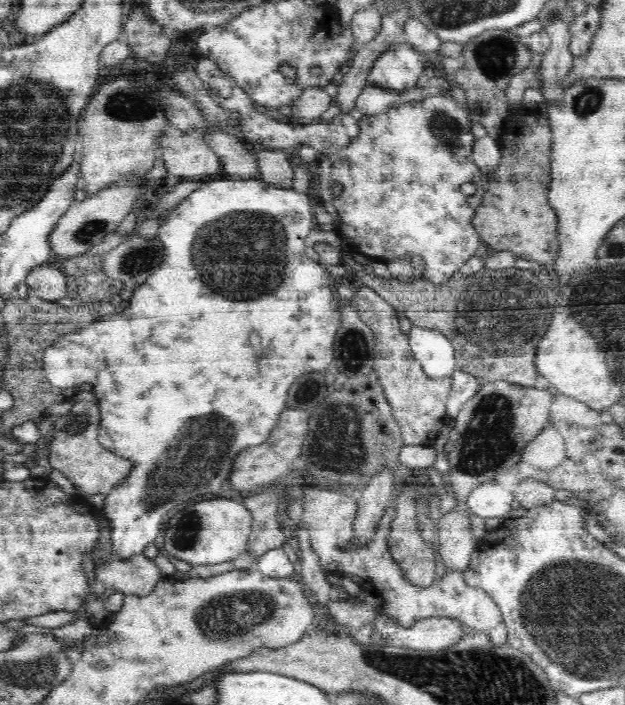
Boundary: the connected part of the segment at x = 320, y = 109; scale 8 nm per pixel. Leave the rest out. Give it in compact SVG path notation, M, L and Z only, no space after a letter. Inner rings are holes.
M308 86L300 94L296 104L290 106L291 116L289 116L288 122L291 120L298 125L318 123L321 121L320 116L328 110L330 102L332 102L332 98L328 96L324 88Z

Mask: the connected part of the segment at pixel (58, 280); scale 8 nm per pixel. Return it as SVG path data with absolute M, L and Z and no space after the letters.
M50 262L30 270L30 274L25 278L25 285L29 290L28 296L36 296L42 300L54 302L69 293L66 289L67 281L59 265Z

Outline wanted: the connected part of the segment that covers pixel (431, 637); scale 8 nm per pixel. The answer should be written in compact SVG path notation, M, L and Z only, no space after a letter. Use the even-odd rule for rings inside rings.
M376 615L374 630L388 644L399 644L412 650L442 650L456 644L462 637L464 624L457 618L438 616L425 618L404 627L386 615Z

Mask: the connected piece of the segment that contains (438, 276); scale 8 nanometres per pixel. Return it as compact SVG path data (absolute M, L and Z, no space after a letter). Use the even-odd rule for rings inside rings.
M446 95L402 103L380 114L363 116L358 120L360 132L342 150L327 154L316 165L320 198L336 208L341 223L335 231L352 248L352 252L386 263L412 260L412 254L420 256L424 260L421 276L432 284L446 284L452 274L478 252L481 238L472 222L489 178L481 173L471 158L475 140L471 123L469 111ZM464 182L475 184L477 191L465 196L460 191ZM332 184L343 186L343 193L338 197L332 194Z

